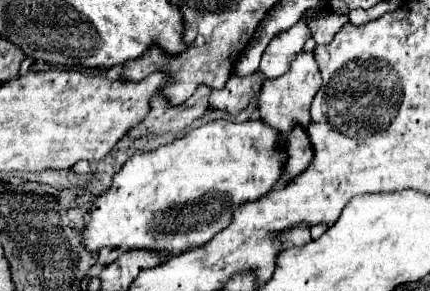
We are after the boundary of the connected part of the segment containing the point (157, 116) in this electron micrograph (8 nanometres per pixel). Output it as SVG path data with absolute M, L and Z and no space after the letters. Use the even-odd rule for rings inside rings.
M200 86L184 104L170 104L162 94L156 94L152 98L150 114L138 126L134 126L128 136L140 138L146 134L166 134L184 130L208 110L210 92L210 86Z

